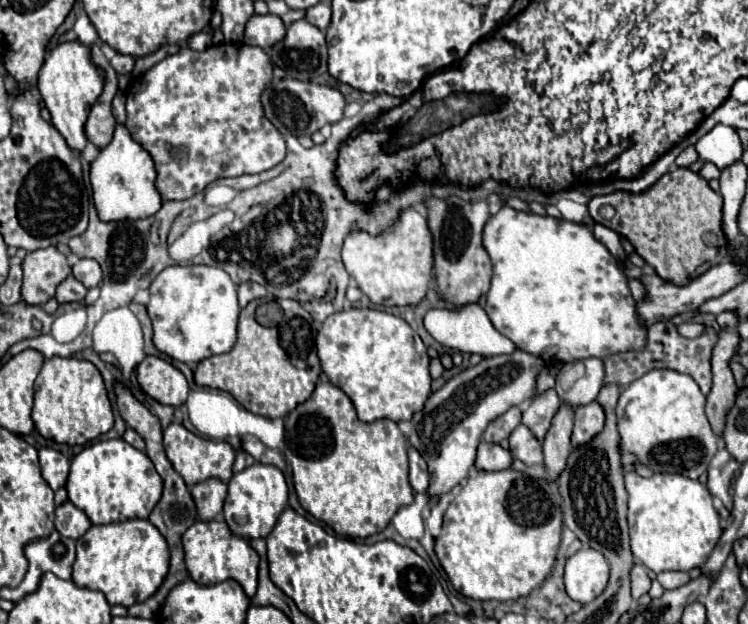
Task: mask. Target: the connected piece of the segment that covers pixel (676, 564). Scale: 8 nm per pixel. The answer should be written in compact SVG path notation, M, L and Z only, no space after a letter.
M634 471L626 473L626 491L628 491L628 525L630 525L630 547L634 559L644 563L654 573L662 571L690 571L702 567L712 549L716 547L722 527L720 517L712 505L710 491L690 477L678 473L654 473L652 477L640 477Z

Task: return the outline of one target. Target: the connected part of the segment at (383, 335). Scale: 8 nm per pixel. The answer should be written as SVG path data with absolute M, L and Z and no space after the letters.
M348 309L330 315L316 337L322 371L352 399L362 421L408 421L430 395L430 357L418 333L402 319L376 309Z

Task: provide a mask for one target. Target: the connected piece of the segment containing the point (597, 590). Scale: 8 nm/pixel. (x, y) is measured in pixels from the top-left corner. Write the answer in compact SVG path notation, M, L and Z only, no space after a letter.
M582 547L566 559L564 583L568 595L582 605L594 601L608 583L608 561L592 547Z

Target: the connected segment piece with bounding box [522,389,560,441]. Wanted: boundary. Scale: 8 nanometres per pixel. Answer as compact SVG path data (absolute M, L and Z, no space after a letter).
M546 389L544 393L538 393L532 397L530 405L522 411L522 423L536 435L538 441L544 439L544 433L548 431L548 425L552 421L552 413L560 407L560 399L554 389Z

